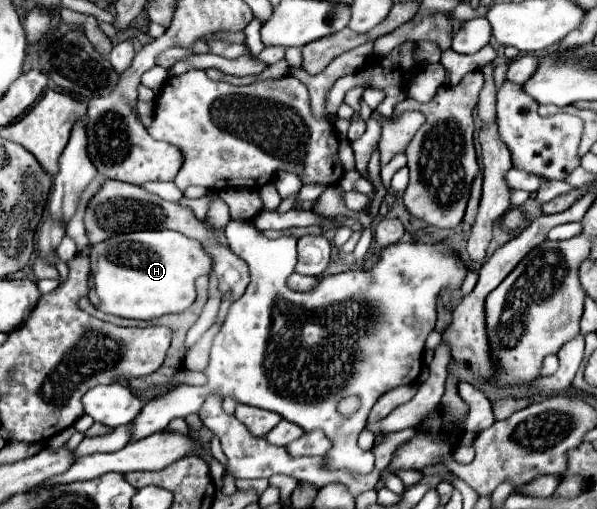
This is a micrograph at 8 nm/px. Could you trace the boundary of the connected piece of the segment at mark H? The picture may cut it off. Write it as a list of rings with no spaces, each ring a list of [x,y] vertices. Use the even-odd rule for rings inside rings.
[[[177,231],[115,235],[93,245],[89,261],[89,301],[109,315],[143,321],[189,309],[195,301],[195,279],[211,273],[211,259],[199,243]]]

